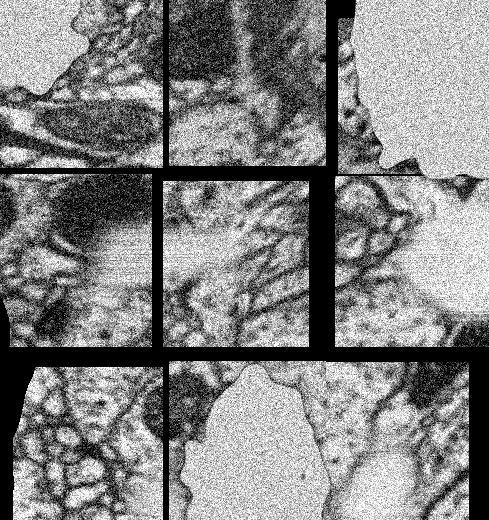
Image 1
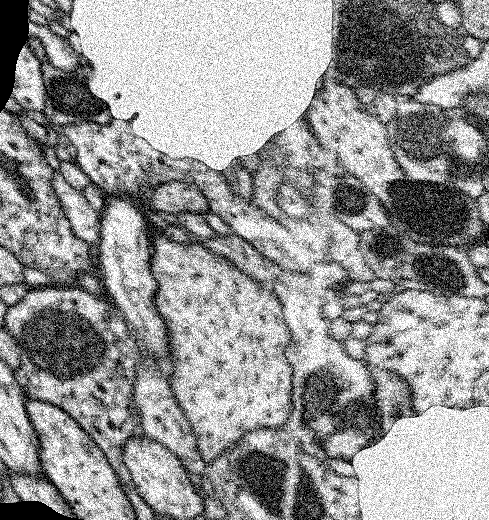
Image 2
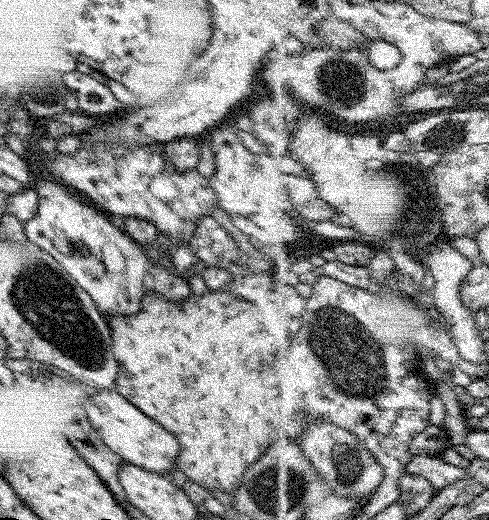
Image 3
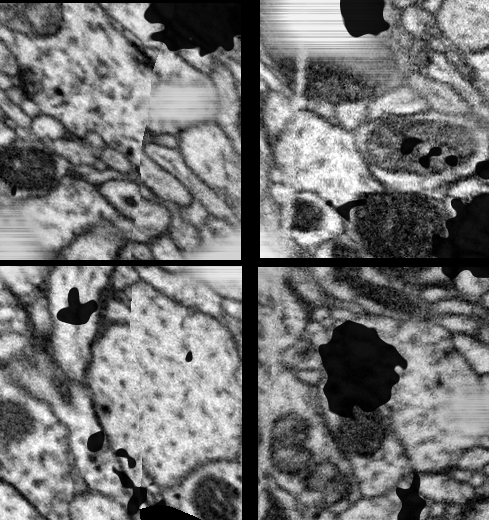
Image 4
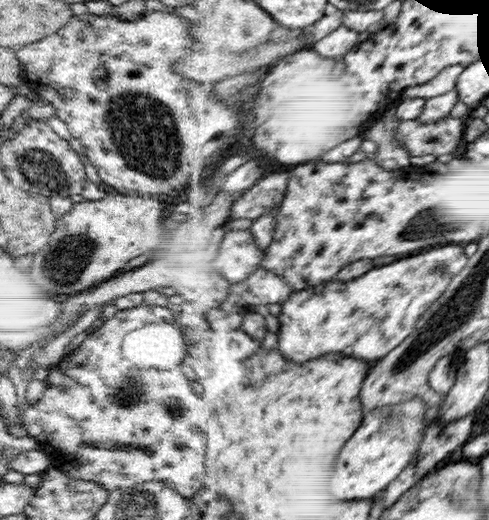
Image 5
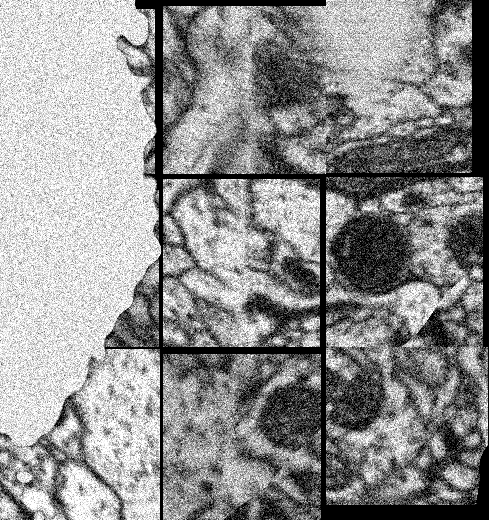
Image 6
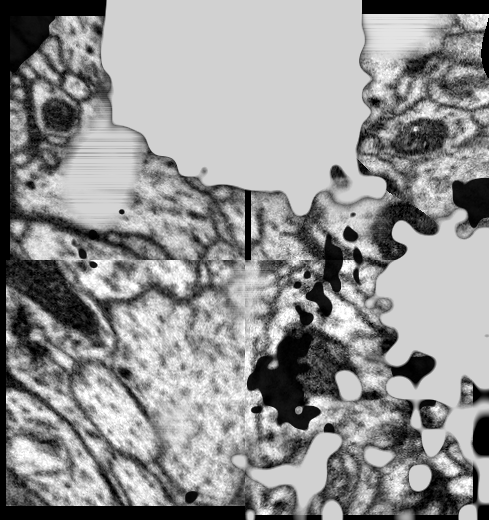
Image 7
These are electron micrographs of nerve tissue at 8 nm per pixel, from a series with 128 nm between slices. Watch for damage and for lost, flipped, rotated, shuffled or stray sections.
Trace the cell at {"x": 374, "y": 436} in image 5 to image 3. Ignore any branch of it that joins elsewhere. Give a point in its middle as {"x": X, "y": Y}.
{"x": 145, "y": 444}

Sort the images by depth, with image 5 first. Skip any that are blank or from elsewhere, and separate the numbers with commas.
5, 7, 3, 6, 1, 4, 2

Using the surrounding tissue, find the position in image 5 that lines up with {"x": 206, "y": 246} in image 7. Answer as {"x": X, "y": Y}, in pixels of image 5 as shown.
{"x": 273, "y": 276}

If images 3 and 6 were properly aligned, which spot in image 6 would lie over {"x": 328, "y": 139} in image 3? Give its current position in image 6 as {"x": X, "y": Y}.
{"x": 296, "y": 205}

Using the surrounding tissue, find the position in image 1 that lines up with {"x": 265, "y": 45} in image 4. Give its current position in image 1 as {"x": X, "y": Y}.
{"x": 290, "y": 23}

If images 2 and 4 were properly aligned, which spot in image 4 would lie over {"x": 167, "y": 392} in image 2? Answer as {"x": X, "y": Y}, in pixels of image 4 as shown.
{"x": 110, "y": 458}

